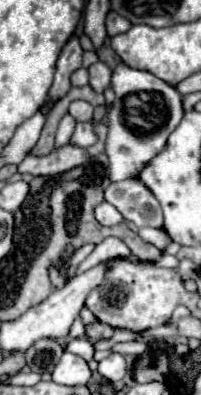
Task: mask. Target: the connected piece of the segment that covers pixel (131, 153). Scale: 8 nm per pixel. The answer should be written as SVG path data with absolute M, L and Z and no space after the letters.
M123 62L113 70L111 90L115 92L115 100L107 112L109 132L105 154L109 158L111 182L119 182L125 178L137 178L141 166L165 148L169 134L179 126L185 112L181 106L181 94L171 84L147 70L137 70Z

